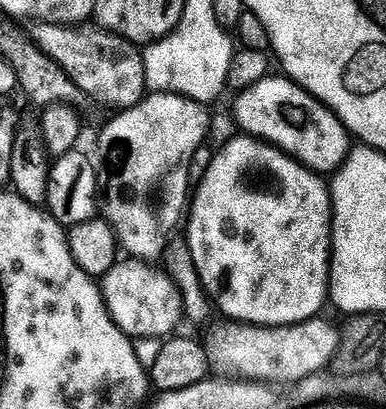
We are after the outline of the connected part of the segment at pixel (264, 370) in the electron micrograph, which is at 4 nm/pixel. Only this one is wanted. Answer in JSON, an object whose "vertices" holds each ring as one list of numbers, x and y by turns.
{"vertices":[[320,320,300,321,297,325,275,327,224,323,228,325,216,325,209,331,208,338,202,341,202,348,209,366,215,372,217,369,224,377,237,377,240,381,269,381,272,385,291,387,310,375,323,374,340,347,340,332,337,326,334,327,330,322]]}

